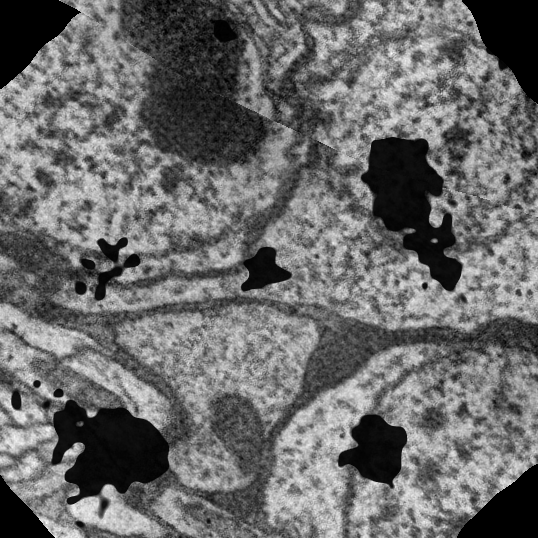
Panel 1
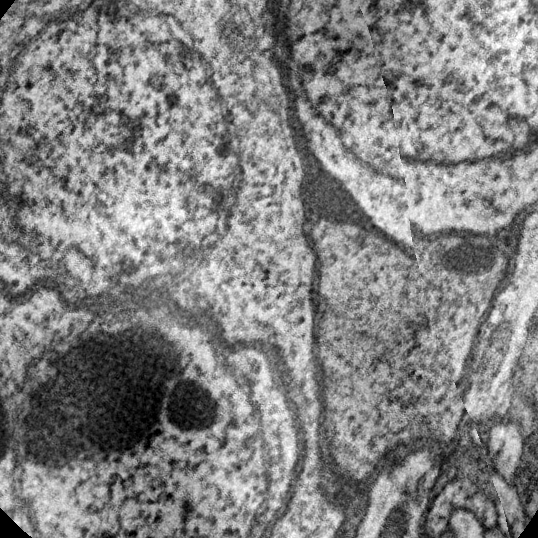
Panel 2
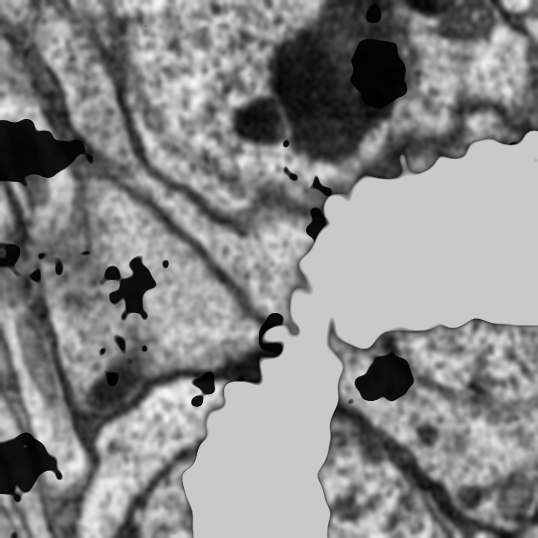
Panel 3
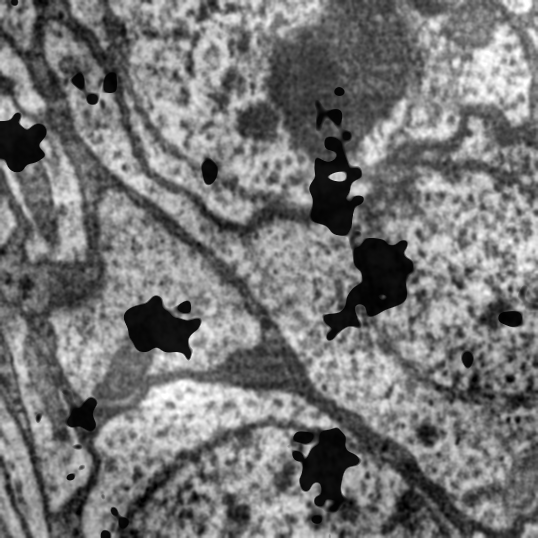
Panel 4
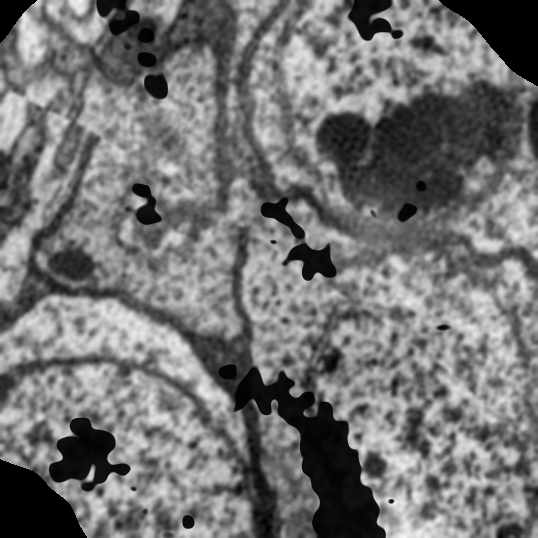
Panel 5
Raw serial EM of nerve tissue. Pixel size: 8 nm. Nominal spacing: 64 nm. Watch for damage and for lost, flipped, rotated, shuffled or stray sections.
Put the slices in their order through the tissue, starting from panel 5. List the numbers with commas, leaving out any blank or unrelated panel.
5, 2, 3, 4, 1

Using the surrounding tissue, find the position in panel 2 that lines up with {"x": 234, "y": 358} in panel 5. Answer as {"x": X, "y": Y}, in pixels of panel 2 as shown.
{"x": 316, "y": 199}

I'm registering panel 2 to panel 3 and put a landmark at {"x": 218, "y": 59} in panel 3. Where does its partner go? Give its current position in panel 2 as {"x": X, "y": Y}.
{"x": 185, "y": 479}

